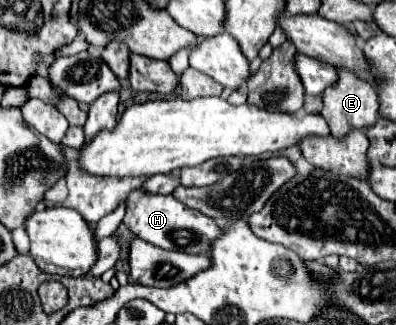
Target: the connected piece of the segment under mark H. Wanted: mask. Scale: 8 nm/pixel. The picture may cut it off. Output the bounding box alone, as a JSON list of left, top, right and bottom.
[122,188,220,254]

